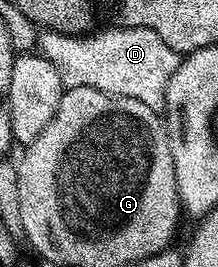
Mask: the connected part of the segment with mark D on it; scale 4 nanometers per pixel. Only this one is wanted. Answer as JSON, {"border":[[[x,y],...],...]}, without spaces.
{"border":[[[134,25],[120,28],[105,29],[92,35],[45,31],[39,37],[39,52],[53,64],[55,71],[59,71],[65,89],[95,87],[104,93],[139,99],[139,103],[147,103],[147,107],[164,110],[165,89],[171,75],[175,75],[181,65],[182,54],[167,47],[155,31]]]}

